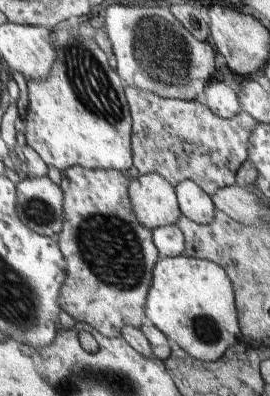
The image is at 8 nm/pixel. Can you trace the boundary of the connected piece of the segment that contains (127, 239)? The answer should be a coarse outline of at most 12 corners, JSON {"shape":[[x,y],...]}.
{"shape":[[60,174],[61,307],[108,337],[140,329],[161,258],[132,178]]}

